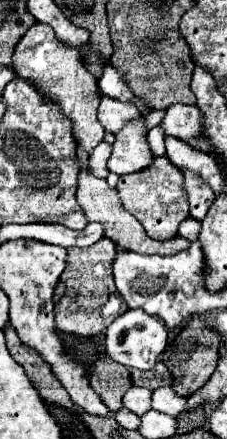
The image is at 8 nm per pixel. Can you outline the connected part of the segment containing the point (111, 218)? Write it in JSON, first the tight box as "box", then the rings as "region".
{"box":[78,169,190,255],"region":[[[86,169],[80,173],[80,179],[78,179],[78,203],[84,209],[88,221],[102,223],[106,227],[106,237],[112,239],[122,251],[134,251],[134,253],[142,253],[142,255],[174,255],[174,253],[180,253],[180,251],[190,247],[190,243],[184,237],[176,237],[176,239],[168,239],[168,241],[150,239],[146,235],[146,231],[142,229],[142,225],[138,223],[138,219],[132,217],[122,207],[122,201],[118,197],[116,189],[112,189],[106,183],[106,179],[92,177]]]}

